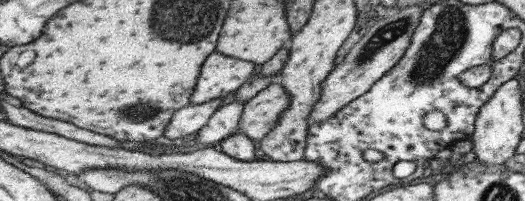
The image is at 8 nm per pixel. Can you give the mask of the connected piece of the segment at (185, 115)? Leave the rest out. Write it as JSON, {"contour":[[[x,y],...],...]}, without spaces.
{"contour":[[[218,97],[202,104],[183,106],[172,114],[170,121],[164,127],[163,136],[174,140],[174,138],[196,134],[207,123],[222,100],[224,97]]]}

